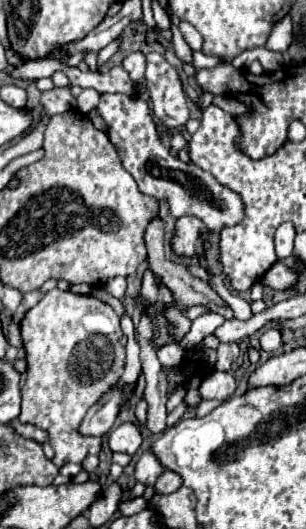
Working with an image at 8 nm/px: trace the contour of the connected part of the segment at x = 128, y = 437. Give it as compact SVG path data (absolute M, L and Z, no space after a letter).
M123 422L117 428L111 430L109 436L109 446L113 452L125 452L125 454L135 454L137 448L141 446L141 432L139 426L133 422Z

